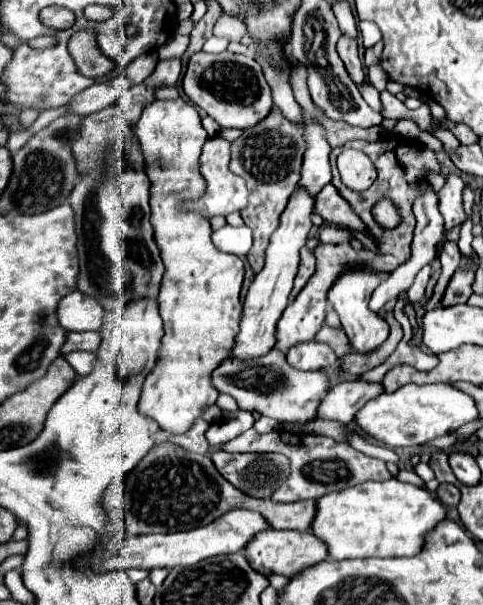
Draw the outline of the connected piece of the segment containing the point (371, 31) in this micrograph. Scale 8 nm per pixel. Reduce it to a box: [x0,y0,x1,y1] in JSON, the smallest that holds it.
[359,22,381,48]

